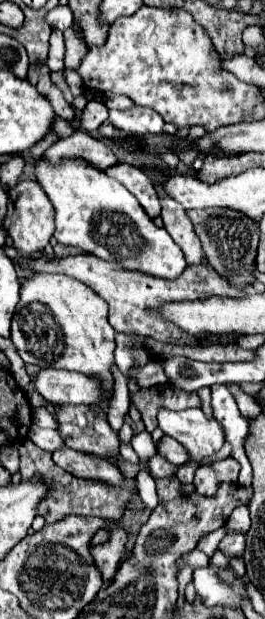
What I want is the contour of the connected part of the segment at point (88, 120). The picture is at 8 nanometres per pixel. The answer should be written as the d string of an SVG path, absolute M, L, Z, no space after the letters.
M91 101L85 105L85 109L81 111L81 119L79 119L79 125L83 131L87 133L97 133L99 125L107 119L107 107L103 103L97 103L97 101Z

